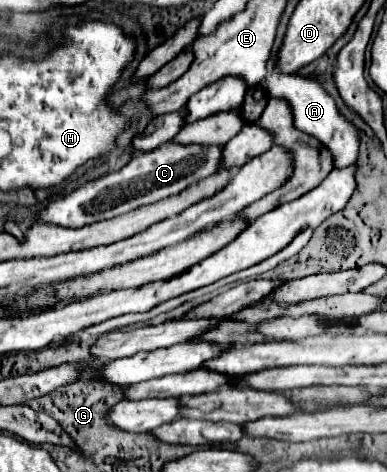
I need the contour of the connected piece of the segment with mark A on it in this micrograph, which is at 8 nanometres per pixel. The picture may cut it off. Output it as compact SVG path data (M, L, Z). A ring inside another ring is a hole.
M269 70L263 88L265 88L269 100L287 100L287 104L293 112L295 128L299 132L307 132L309 136L317 138L321 142L321 146L325 146L331 152L331 158L335 160L333 168L347 168L347 166L355 164L357 150L359 150L357 128L339 114L335 100L323 90L323 86L319 82L297 76L297 74L279 74L277 70Z

